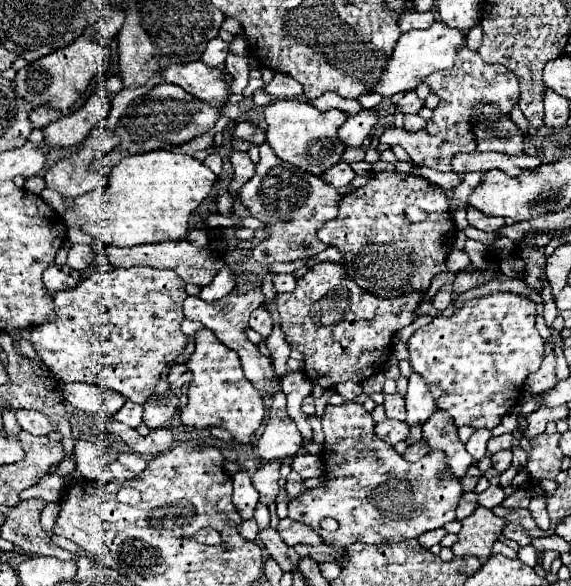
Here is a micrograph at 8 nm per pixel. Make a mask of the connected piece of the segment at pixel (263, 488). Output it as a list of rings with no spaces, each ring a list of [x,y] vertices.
[[[270,461],[270,463],[264,463],[252,477],[252,483],[260,493],[260,501],[266,505],[274,503],[274,499],[278,495],[278,479],[280,479],[278,469],[280,469],[280,463]]]

